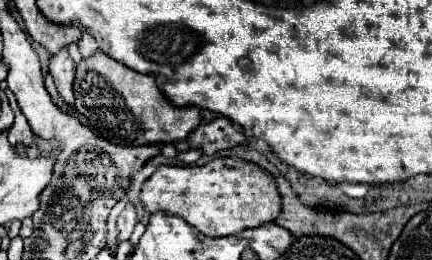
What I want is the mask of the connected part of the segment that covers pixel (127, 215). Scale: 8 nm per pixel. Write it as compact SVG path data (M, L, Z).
M128 203L126 209L124 209L124 211L120 213L120 217L118 217L118 231L120 231L118 241L130 239L132 229L134 229L136 223L138 223L138 219L136 219L136 207L134 207L132 203Z

